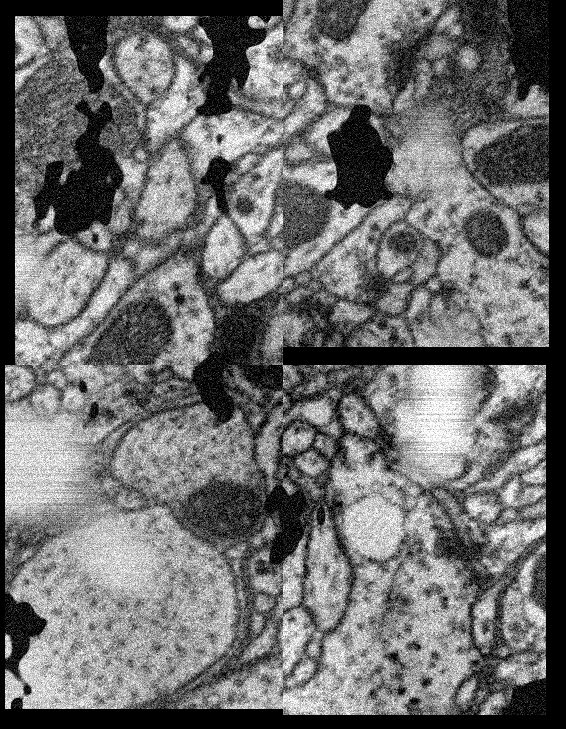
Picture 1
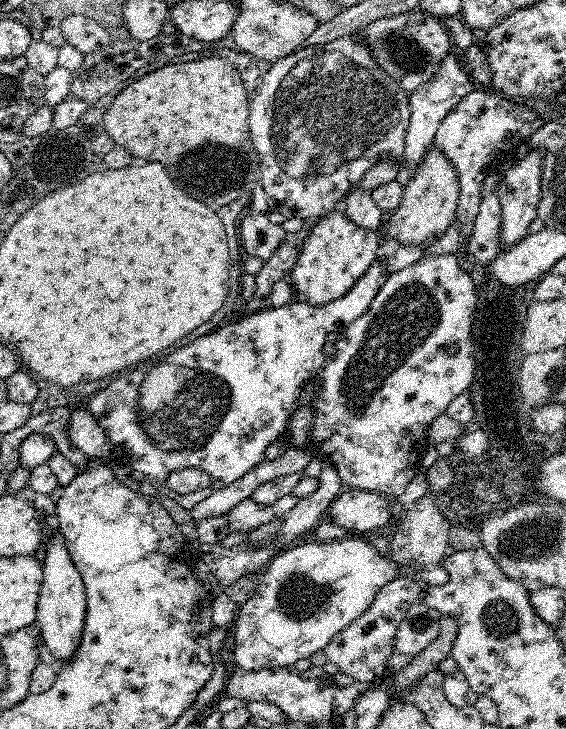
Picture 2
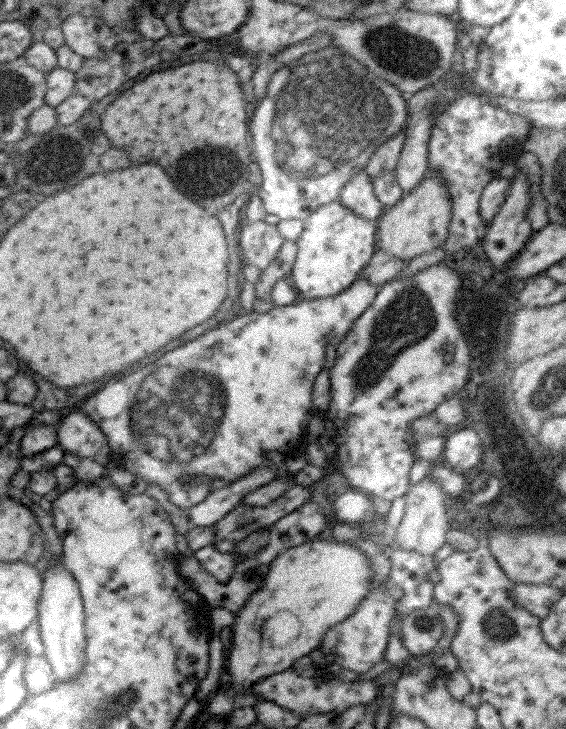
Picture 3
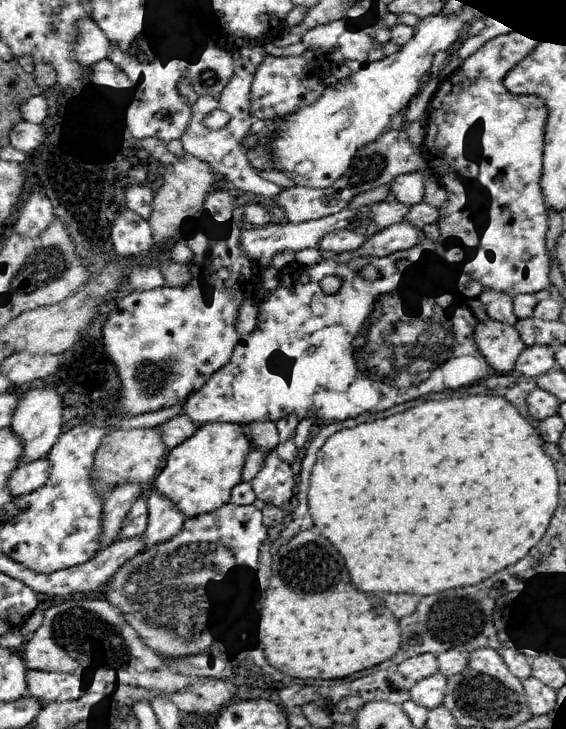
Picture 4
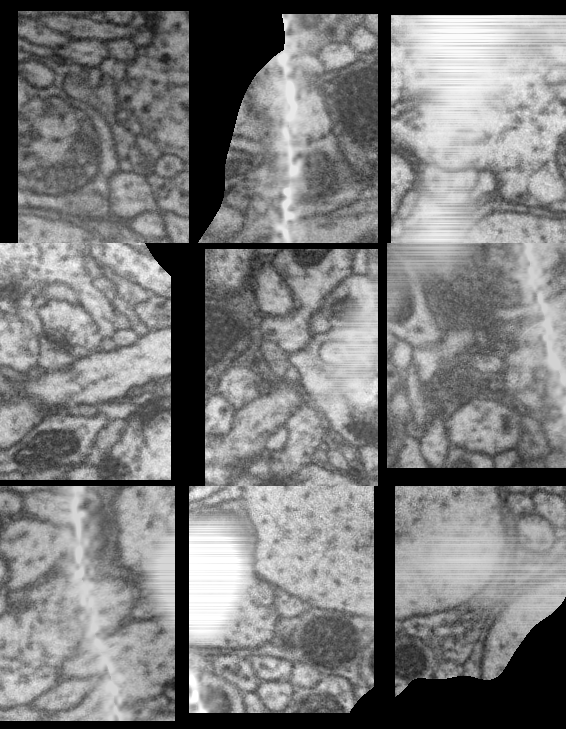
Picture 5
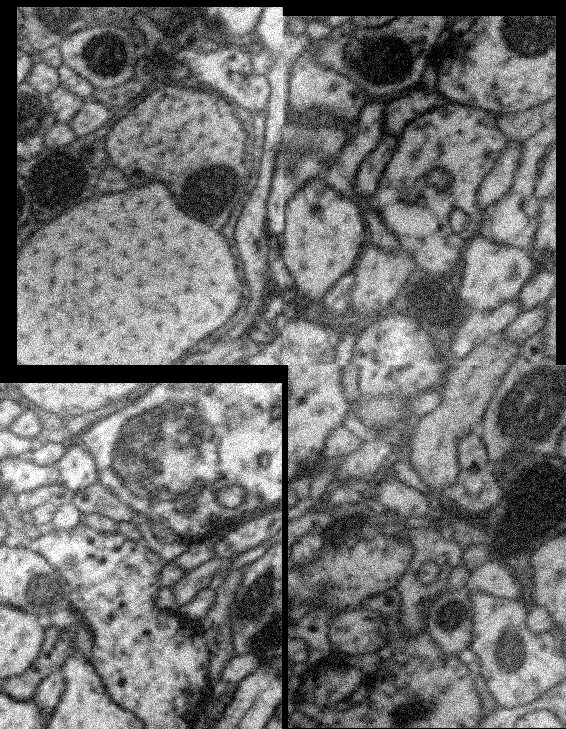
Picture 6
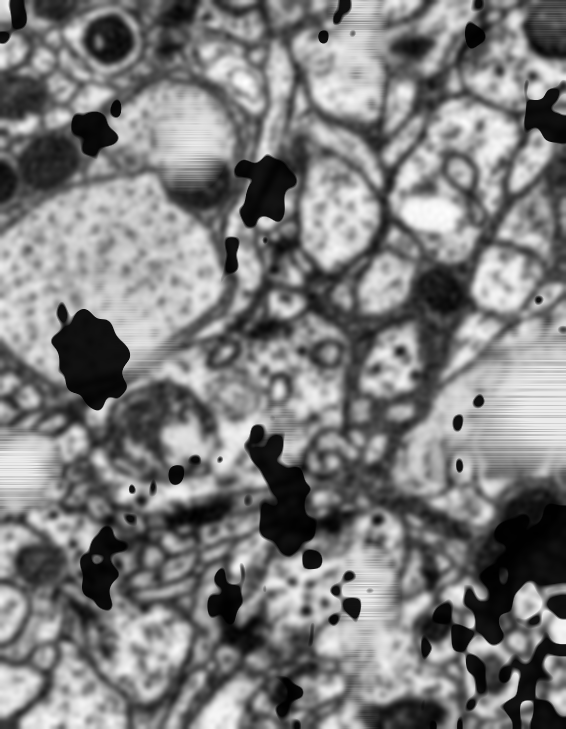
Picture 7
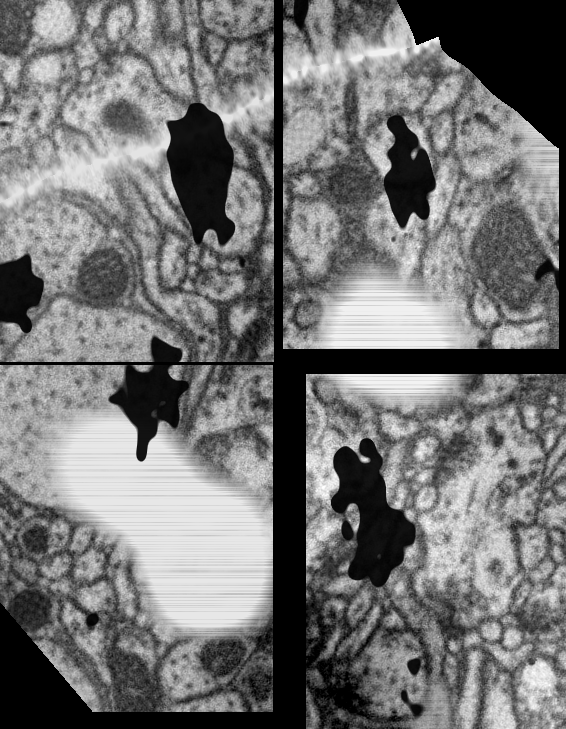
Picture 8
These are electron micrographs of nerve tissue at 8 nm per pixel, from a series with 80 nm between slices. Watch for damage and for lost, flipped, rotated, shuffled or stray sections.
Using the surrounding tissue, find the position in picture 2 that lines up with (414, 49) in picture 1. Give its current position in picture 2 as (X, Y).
(431, 431)

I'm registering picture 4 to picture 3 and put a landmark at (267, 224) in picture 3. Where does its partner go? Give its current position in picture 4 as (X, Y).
(264, 505)

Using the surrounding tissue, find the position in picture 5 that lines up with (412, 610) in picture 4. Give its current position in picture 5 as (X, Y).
(294, 615)

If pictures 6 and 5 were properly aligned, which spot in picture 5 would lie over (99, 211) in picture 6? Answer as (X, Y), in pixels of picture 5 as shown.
(322, 591)

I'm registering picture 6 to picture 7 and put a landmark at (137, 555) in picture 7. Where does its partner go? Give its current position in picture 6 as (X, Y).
(145, 580)

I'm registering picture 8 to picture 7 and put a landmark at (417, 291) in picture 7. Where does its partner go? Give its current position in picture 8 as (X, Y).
(338, 203)

